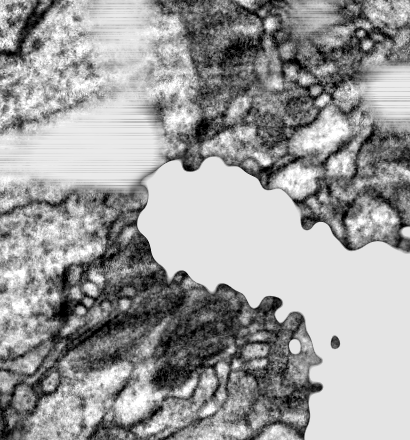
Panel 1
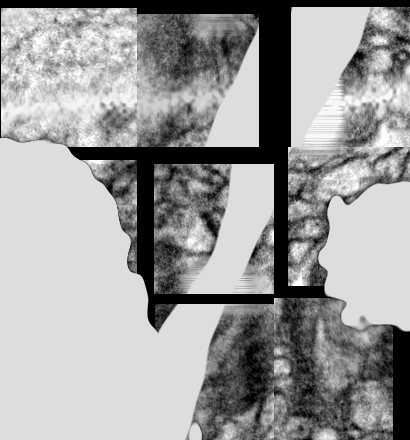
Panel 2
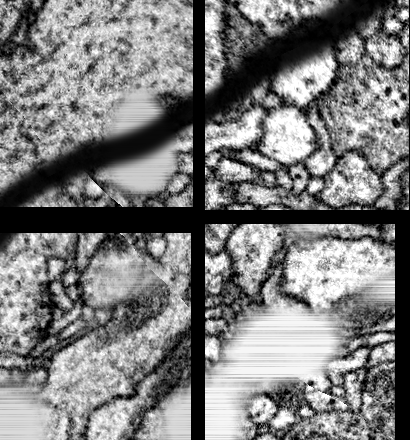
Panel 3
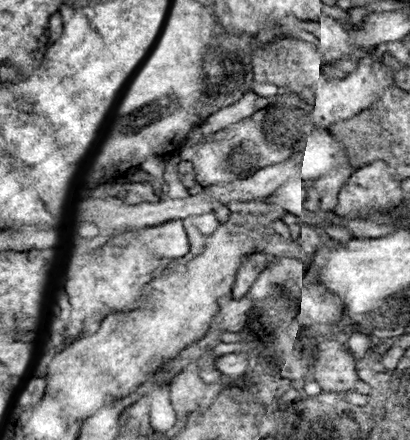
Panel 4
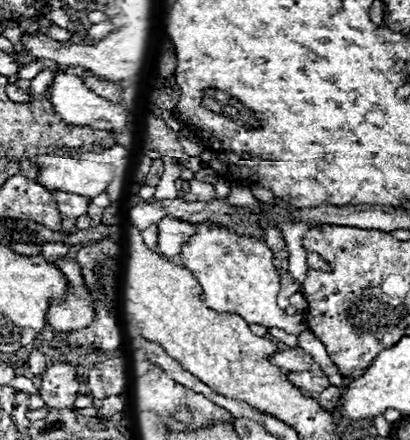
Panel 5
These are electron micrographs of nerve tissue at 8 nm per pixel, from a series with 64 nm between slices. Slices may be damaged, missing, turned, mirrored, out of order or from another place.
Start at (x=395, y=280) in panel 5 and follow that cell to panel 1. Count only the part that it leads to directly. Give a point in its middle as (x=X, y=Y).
(x=17, y=304)

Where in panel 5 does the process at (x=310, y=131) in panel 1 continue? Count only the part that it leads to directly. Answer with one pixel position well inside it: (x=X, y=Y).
(x=71, y=100)

